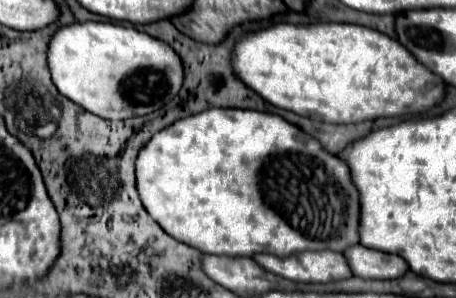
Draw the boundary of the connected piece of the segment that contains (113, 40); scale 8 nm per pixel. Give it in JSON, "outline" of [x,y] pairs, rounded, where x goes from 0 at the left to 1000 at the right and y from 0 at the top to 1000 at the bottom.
{"outline":[[[243,74],[134,87],[103,148],[103,221],[129,315],[235,403],[331,383],[366,349],[401,282],[397,201],[362,141]]]}

